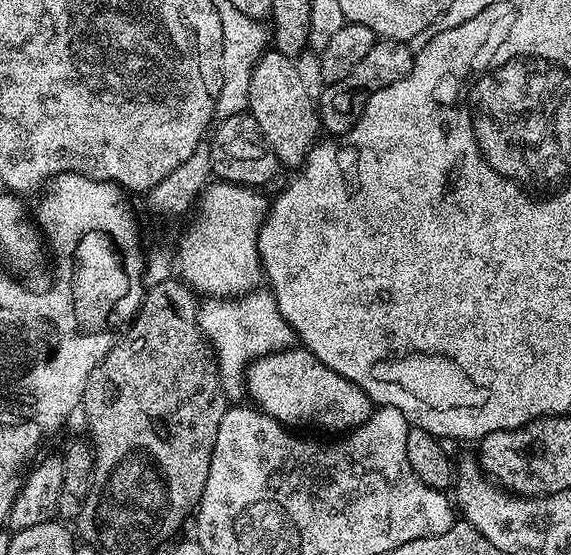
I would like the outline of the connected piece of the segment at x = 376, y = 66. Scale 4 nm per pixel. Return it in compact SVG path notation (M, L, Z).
M388 39L378 40L367 56L359 61L358 65L347 76L340 81L334 81L326 84L326 89L321 93L321 101L319 97L319 114L320 128L326 133L337 133L336 135L344 135L352 129L353 124L360 119L365 108L365 104L371 99L371 95L380 89L387 89L394 85L399 79L403 79L413 70L414 50L409 50L410 46L403 41L390 41Z

